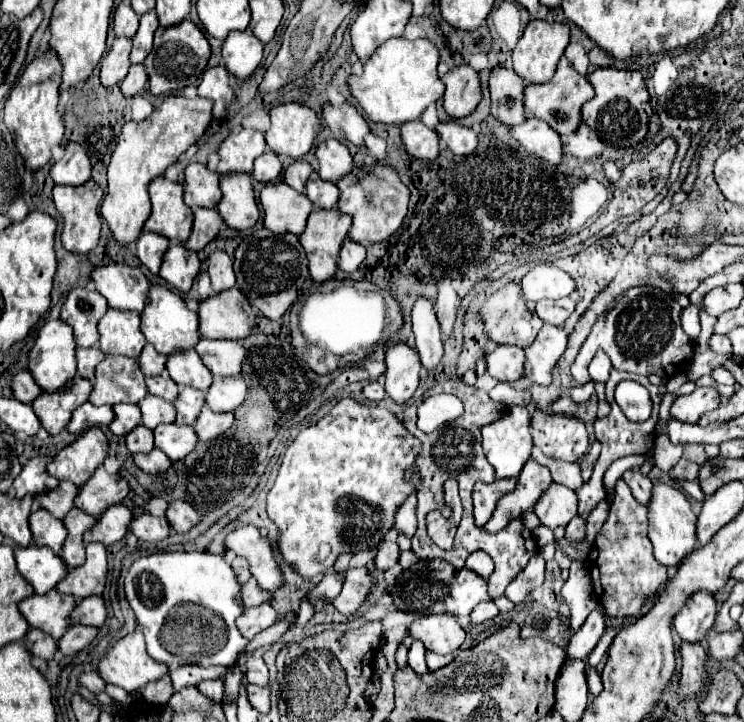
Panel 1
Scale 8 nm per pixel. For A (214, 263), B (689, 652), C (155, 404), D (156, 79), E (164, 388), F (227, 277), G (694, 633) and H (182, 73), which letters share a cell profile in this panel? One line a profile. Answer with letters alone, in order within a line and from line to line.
A F
B
C
D H
E
G

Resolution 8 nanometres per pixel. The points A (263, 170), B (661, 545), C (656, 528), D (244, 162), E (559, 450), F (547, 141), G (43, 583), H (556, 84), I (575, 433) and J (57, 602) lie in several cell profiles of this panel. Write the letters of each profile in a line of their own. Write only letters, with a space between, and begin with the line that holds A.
A
B C
D
E I
F
G
H
J

